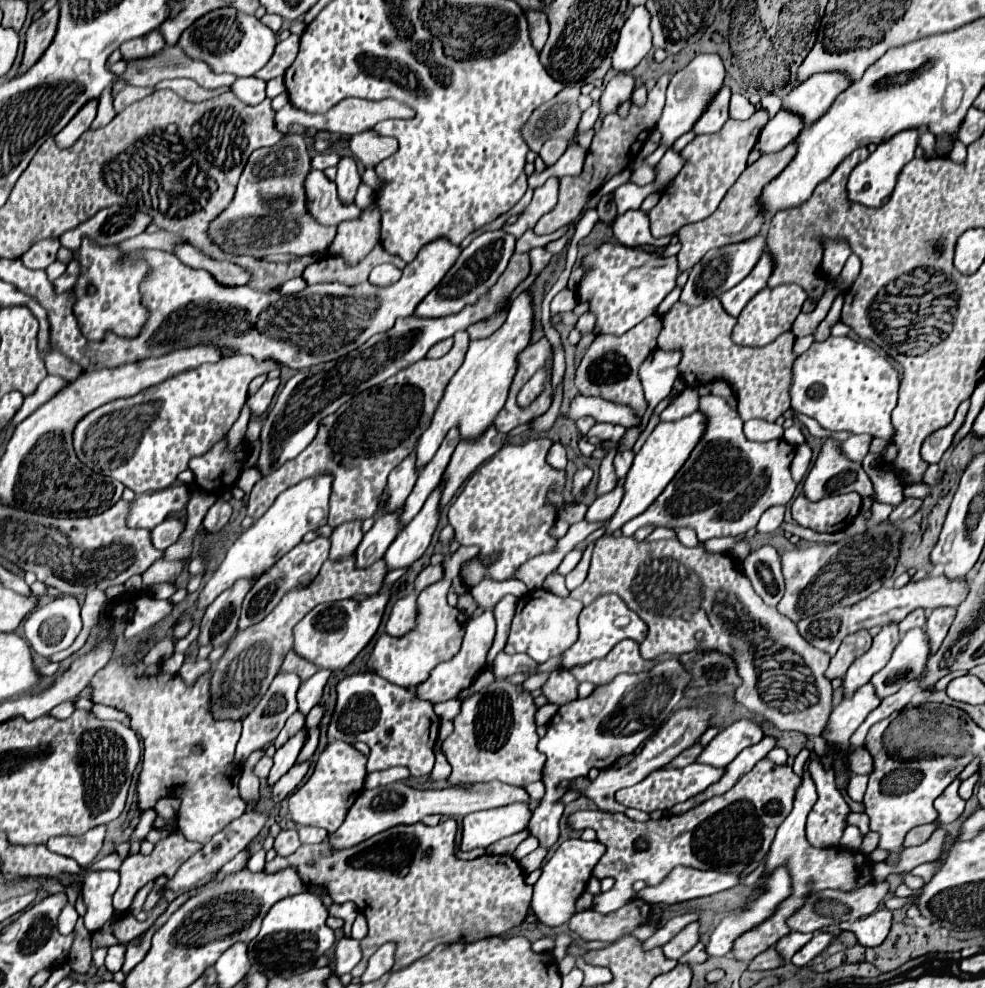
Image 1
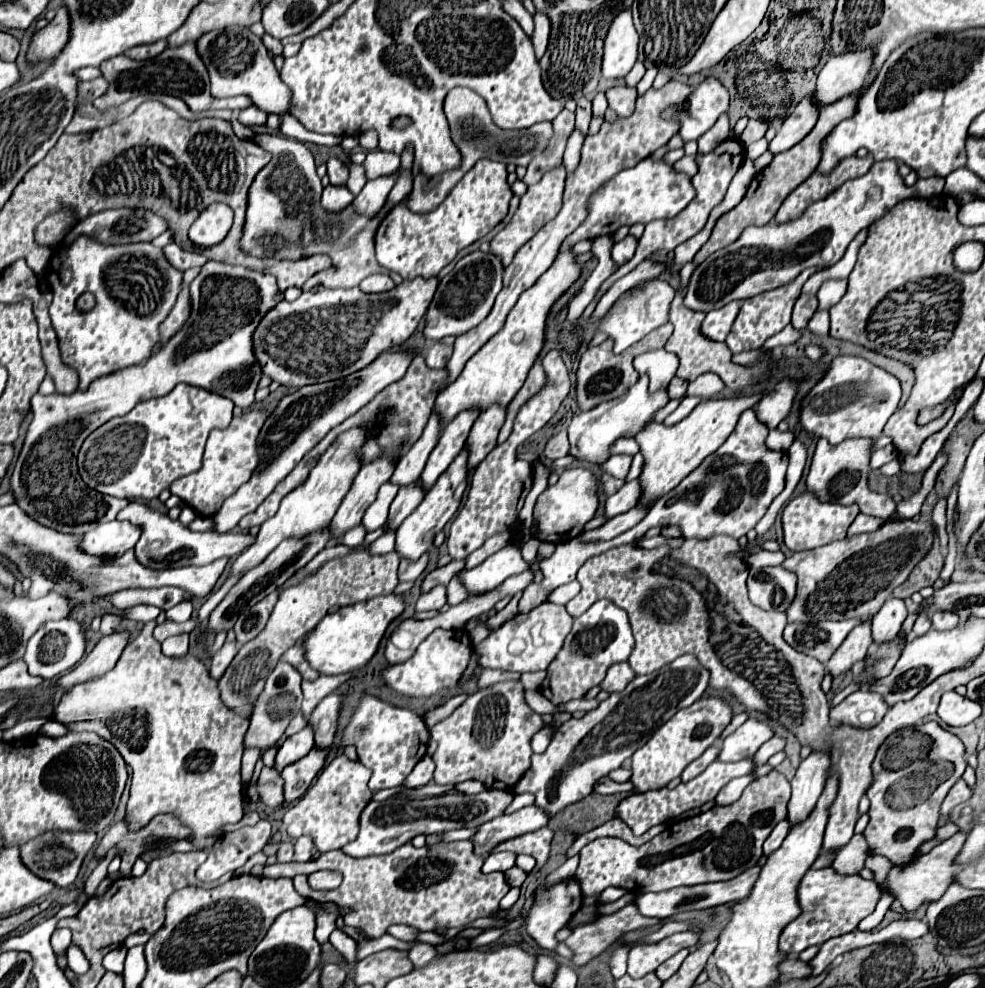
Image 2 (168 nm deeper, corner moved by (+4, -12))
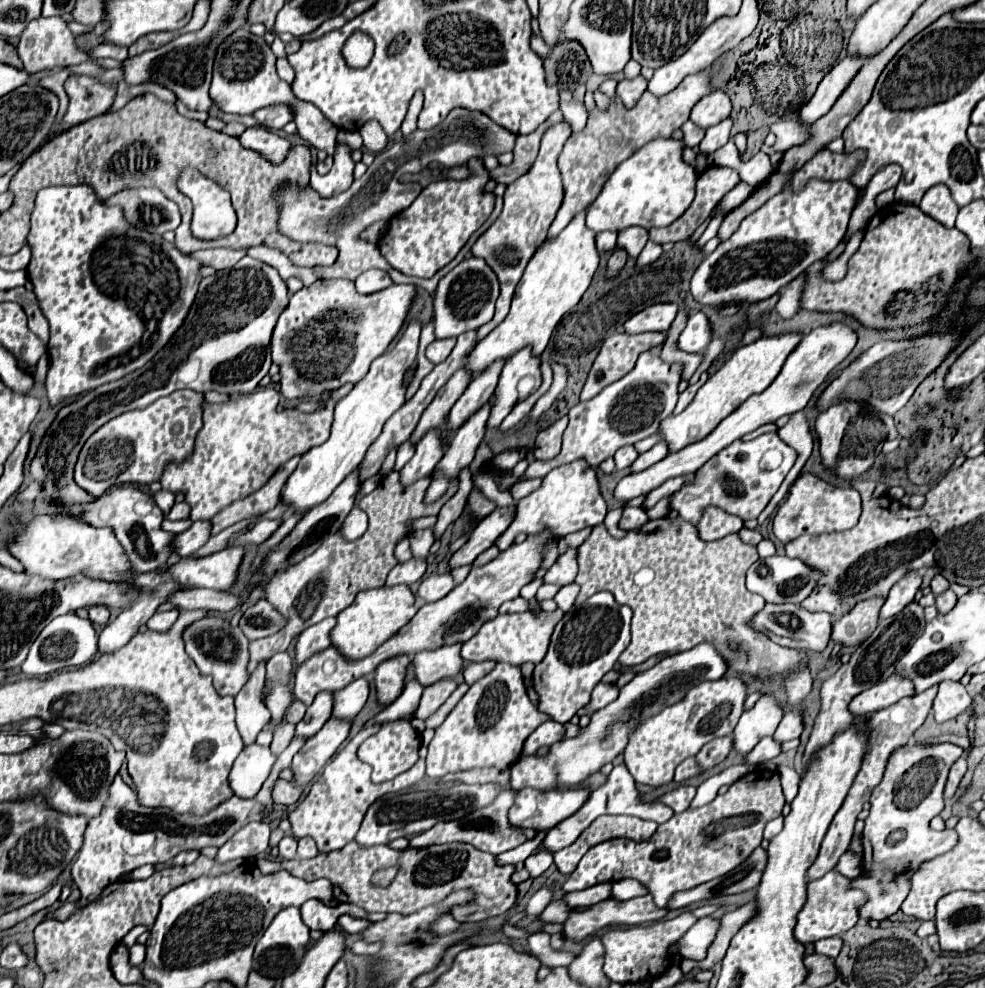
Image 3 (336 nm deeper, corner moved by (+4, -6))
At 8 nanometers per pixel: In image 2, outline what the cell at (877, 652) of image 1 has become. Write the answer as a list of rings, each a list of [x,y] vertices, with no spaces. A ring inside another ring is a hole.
[[[891,598],[889,602],[885,602],[885,606],[871,620],[873,622],[873,640],[887,642],[889,638],[895,638],[905,618],[907,618],[907,608],[901,598]]]

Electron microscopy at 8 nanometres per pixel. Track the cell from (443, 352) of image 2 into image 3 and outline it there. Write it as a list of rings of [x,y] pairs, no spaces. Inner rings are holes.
[[[455,338],[435,340],[435,342],[431,342],[431,344],[427,346],[427,358],[429,358],[433,364],[439,364],[439,362],[443,362],[443,360],[449,356],[449,352],[453,350],[453,346],[455,346]]]

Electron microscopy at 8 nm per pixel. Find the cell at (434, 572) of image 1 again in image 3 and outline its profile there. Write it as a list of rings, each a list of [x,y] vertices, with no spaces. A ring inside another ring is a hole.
[[[509,508],[493,510],[487,518],[483,518],[477,524],[477,528],[471,532],[469,540],[451,556],[449,570],[471,564],[483,550],[487,550],[495,542],[495,538],[501,532],[505,532],[505,528],[511,524],[511,520],[513,520],[513,512]]]

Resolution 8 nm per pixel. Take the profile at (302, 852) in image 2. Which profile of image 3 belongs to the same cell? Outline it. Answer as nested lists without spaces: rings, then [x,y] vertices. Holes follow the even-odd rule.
[[[305,836],[299,840],[299,848],[297,848],[297,858],[313,858],[317,856],[319,850],[315,846],[315,840],[311,836]]]

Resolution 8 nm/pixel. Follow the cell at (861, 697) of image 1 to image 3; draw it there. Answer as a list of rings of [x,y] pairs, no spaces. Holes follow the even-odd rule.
[[[893,674],[887,680],[875,684],[873,688],[857,694],[849,702],[849,712],[853,716],[867,716],[867,714],[883,710],[883,708],[887,708],[887,706],[895,704],[897,700],[911,696],[911,694],[913,694],[911,680],[905,680],[897,674]]]

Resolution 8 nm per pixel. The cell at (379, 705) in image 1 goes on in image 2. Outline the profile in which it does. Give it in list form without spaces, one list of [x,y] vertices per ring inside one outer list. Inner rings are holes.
[[[365,696],[361,698],[349,726],[345,728],[343,740],[345,744],[355,744],[359,762],[373,772],[369,788],[377,792],[383,788],[395,788],[403,784],[403,780],[411,774],[413,766],[427,752],[429,730],[417,712],[395,708],[375,696]]]

